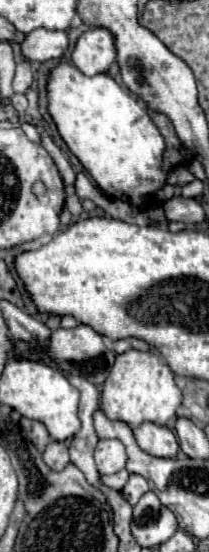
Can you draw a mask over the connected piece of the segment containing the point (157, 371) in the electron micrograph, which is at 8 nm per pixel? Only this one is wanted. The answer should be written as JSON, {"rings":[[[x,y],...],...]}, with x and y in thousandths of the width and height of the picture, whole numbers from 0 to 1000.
{"rings":[[[608,634],[560,641],[550,663],[522,674],[483,710],[483,739],[502,743],[512,757],[589,761],[627,775],[665,772],[675,764],[751,764],[789,772],[818,757],[837,757],[837,743],[856,739],[866,725],[876,717],[828,688],[828,674],[742,634]]]}

